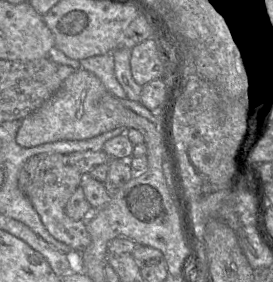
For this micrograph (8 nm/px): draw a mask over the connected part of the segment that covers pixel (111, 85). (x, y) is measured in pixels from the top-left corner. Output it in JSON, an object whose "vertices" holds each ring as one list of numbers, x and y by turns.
{"vertices":[[113,52,75,61,79,62,80,69,89,71,97,76,106,90,113,96,131,101,127,98,125,91,115,76]]}

